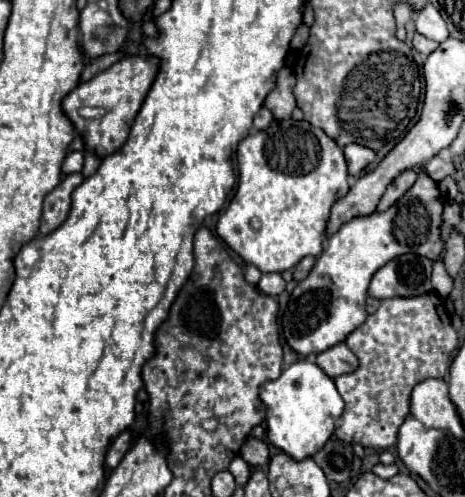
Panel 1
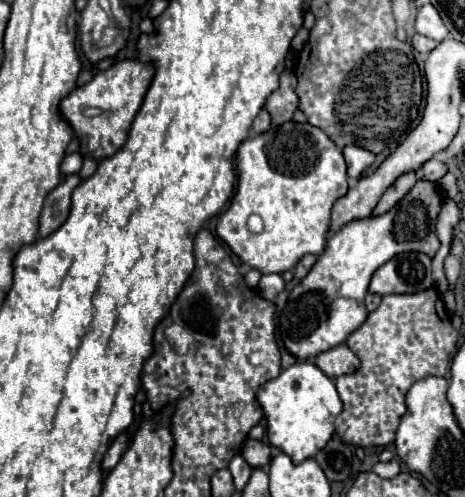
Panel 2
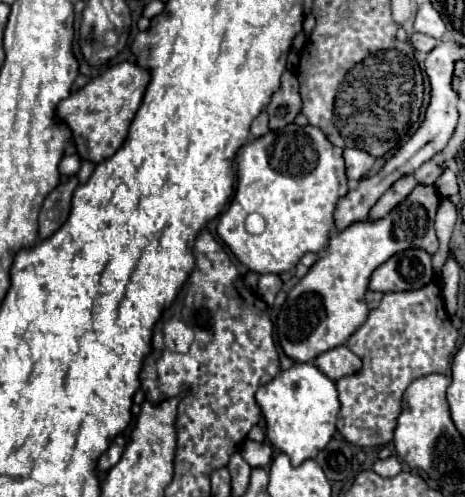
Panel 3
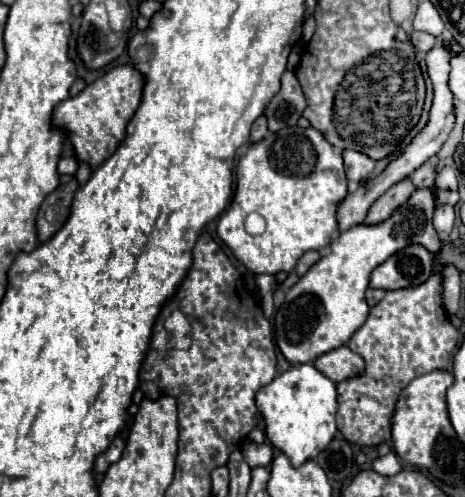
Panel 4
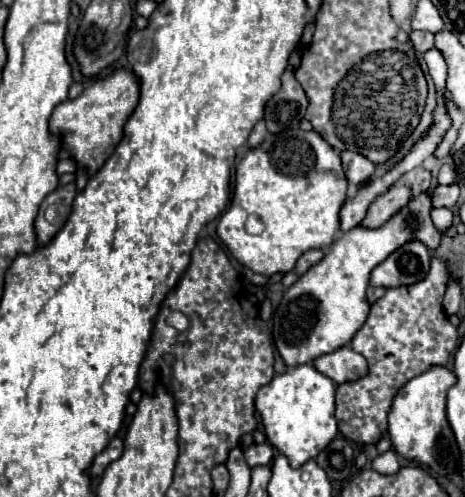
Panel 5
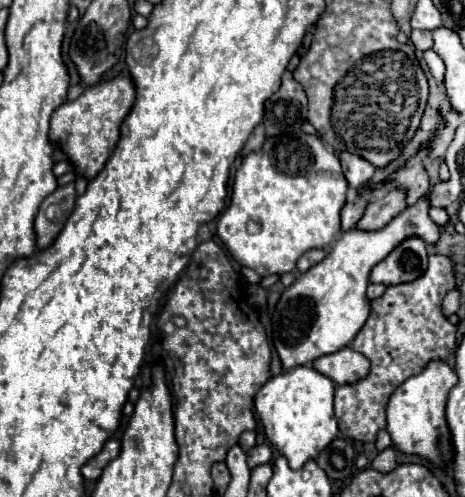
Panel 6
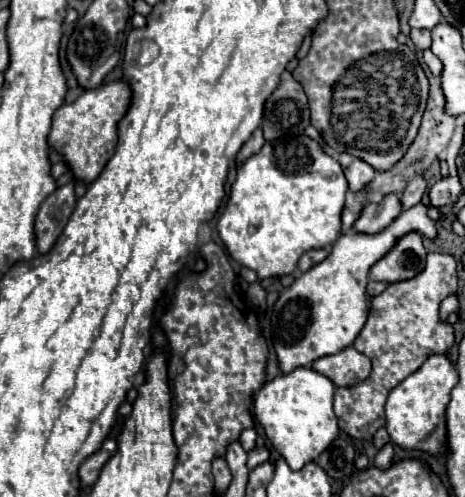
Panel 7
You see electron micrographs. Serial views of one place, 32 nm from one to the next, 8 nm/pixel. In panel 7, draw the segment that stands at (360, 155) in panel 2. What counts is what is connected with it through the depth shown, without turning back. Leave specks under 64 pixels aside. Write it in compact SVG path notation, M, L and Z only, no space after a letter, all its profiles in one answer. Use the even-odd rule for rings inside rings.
M344 152L344 154L338 154L336 158L338 158L338 162L344 170L344 176L350 184L350 192L354 192L354 194L364 190L372 182L372 178L376 176L376 170L370 164L366 164L364 160L360 160L352 154Z

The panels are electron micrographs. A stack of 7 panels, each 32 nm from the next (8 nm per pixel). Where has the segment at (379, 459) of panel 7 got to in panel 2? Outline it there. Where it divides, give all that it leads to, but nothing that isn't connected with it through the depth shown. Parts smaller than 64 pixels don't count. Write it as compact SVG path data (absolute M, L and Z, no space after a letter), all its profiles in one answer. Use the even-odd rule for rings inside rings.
M398 460L378 462L378 464L374 464L372 470L374 470L378 476L382 476L382 478L394 478L394 476L400 472L400 464L398 464Z

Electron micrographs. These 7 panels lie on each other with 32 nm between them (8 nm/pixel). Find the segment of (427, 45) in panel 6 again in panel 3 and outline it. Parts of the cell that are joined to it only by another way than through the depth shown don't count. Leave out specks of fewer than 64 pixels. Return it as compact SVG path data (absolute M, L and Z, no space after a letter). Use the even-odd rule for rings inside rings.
M420 32L412 34L410 42L412 42L412 46L414 46L418 52L430 52L430 50L438 44L432 36L426 36L426 34L420 34Z

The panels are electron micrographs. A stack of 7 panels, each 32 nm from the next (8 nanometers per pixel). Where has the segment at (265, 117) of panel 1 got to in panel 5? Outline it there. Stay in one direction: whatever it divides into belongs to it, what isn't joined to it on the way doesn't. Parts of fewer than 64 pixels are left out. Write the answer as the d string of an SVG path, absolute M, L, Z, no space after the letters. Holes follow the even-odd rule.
M260 120L248 138L248 148L258 148L262 144L264 136L266 136L266 126L264 126L264 120Z

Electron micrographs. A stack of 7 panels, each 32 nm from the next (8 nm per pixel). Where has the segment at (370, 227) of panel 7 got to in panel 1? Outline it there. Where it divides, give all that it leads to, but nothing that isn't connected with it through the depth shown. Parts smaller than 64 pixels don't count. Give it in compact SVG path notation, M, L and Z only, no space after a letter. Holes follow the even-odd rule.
M408 170L408 172L402 172L384 192L384 196L380 198L380 204L376 208L376 212L386 212L394 202L398 202L416 182L416 176L418 172L416 170Z

